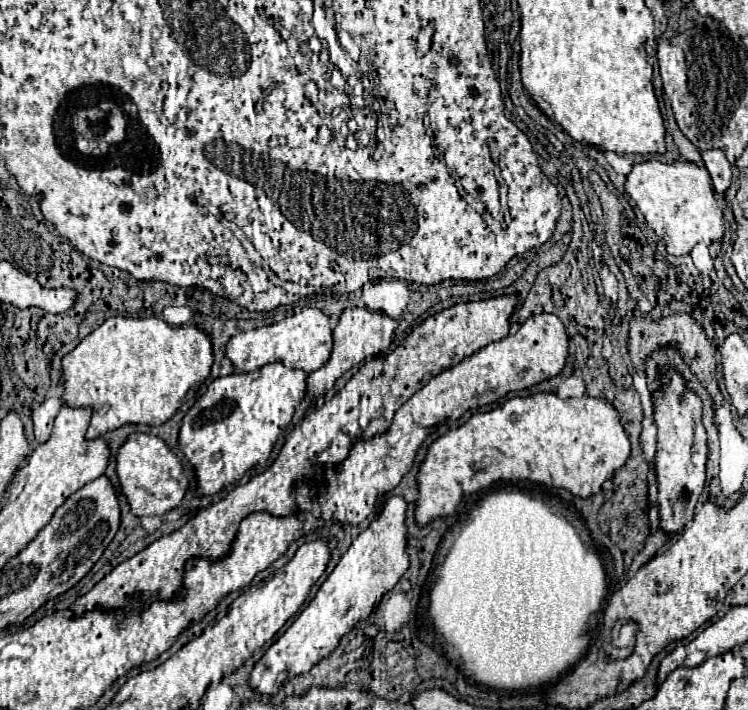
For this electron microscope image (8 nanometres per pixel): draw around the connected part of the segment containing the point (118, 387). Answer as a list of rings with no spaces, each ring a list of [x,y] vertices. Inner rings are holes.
[[[111,317],[91,335],[87,335],[69,355],[63,357],[63,401],[71,407],[91,407],[93,417],[87,429],[87,437],[95,439],[107,431],[119,429],[127,423],[163,425],[175,415],[175,411],[195,397],[199,385],[209,377],[213,365],[213,345],[205,329],[197,325],[173,327],[159,317]]]

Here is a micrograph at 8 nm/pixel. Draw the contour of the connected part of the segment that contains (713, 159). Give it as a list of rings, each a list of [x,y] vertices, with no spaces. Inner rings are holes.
[[[709,149],[709,151],[701,151],[701,157],[711,175],[711,183],[715,191],[723,195],[731,183],[731,165],[725,153],[721,153],[721,149]]]

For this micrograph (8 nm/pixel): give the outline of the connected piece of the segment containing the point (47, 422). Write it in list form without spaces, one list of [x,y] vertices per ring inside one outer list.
[[[50,396],[45,399],[45,403],[41,403],[35,411],[33,411],[33,425],[35,425],[35,439],[39,443],[45,443],[51,437],[51,429],[55,417],[60,411],[61,400],[56,396]]]

